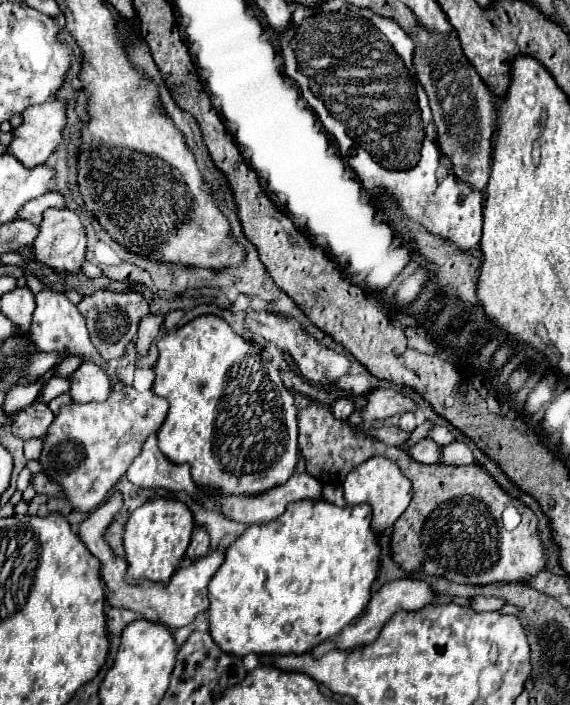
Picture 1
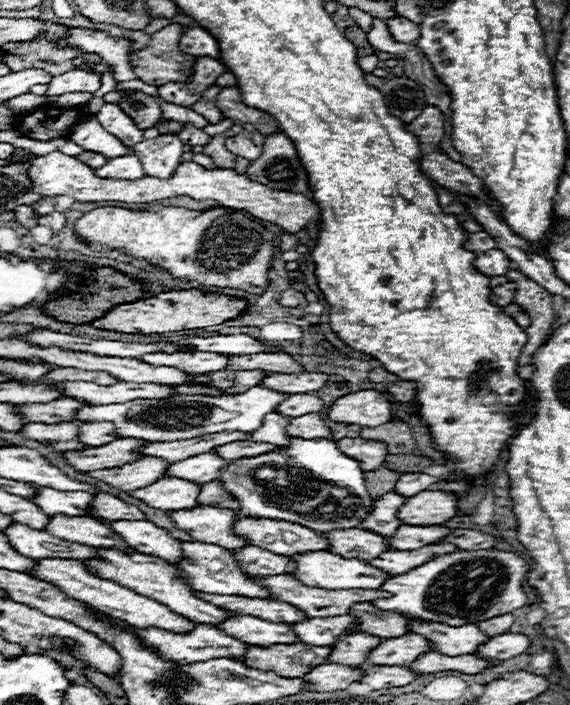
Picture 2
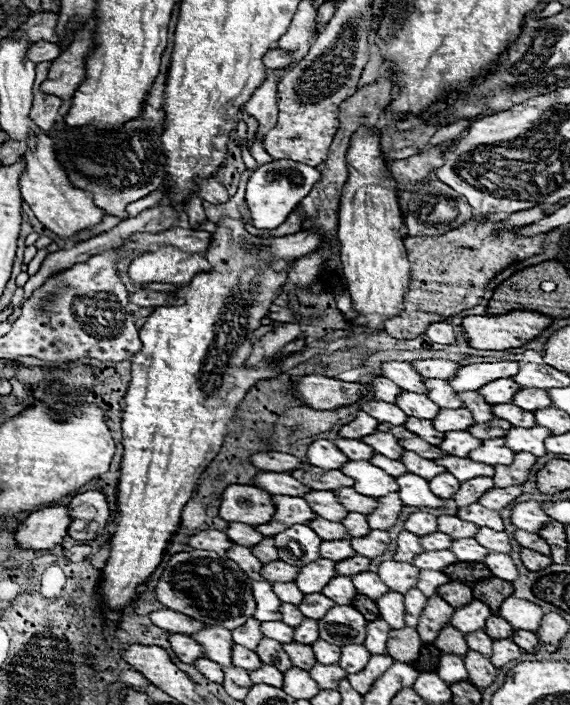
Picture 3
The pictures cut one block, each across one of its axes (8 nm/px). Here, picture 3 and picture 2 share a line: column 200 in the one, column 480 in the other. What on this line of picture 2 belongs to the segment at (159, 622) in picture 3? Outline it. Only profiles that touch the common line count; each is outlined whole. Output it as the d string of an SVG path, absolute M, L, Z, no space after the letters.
M504 614L500 618L490 618L488 622L478 622L480 630L484 630L484 634L488 636L498 636L510 630L510 626L514 624L514 616L512 614Z

